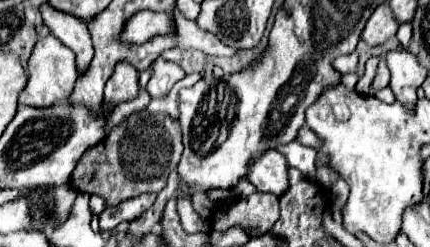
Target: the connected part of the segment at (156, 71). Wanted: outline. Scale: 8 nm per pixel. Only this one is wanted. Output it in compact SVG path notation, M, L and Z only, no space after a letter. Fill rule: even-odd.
M159 57L153 63L153 75L147 83L147 91L151 93L151 97L165 97L171 91L171 87L183 77L185 77L185 71L177 63L171 63Z

